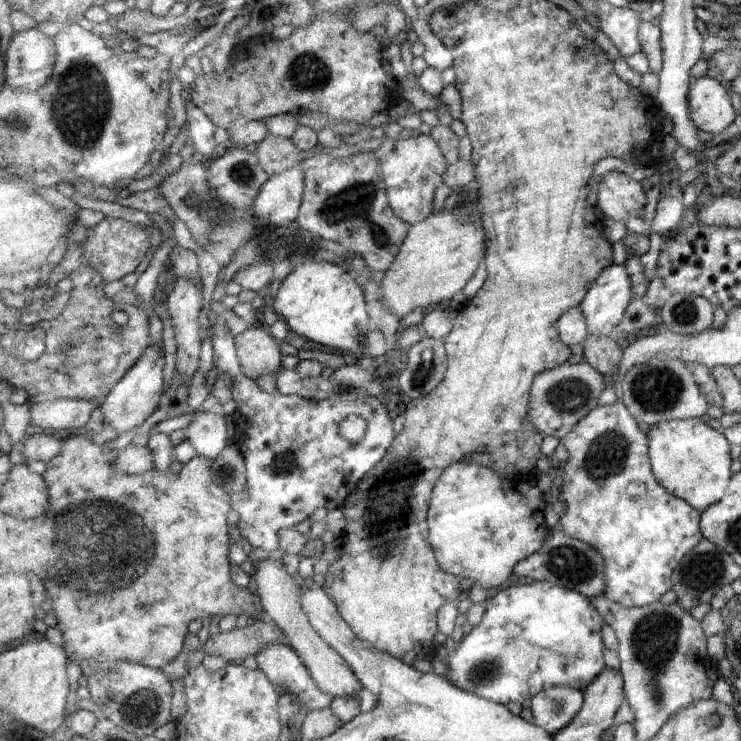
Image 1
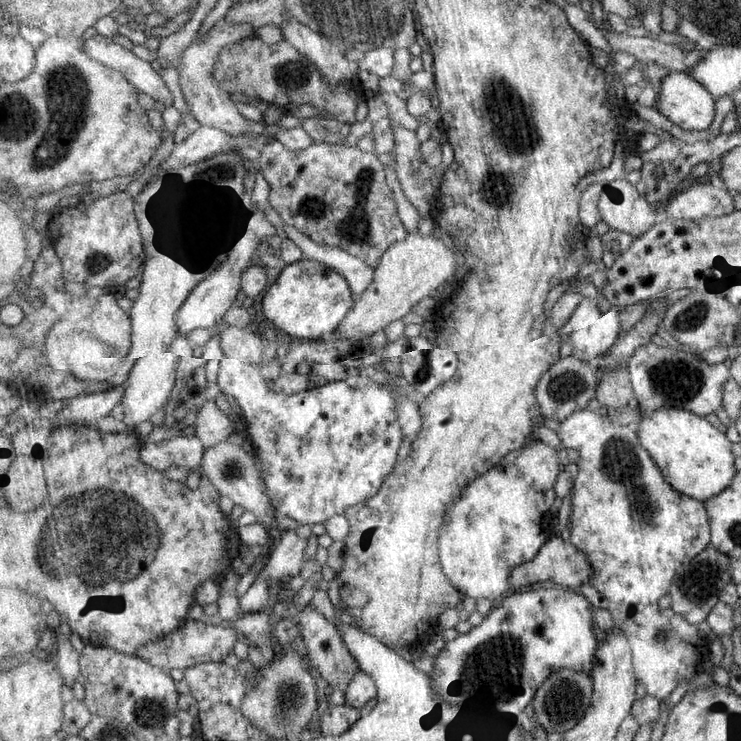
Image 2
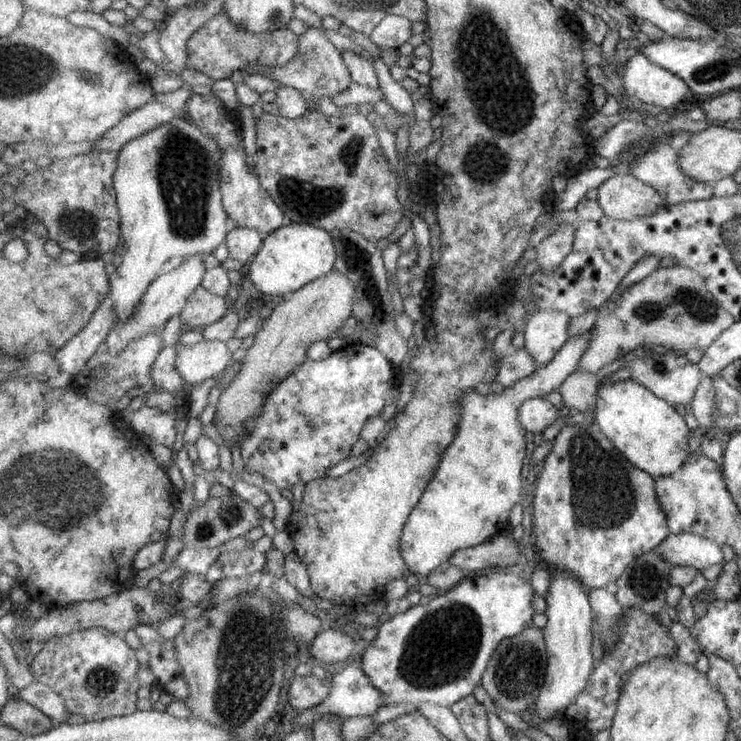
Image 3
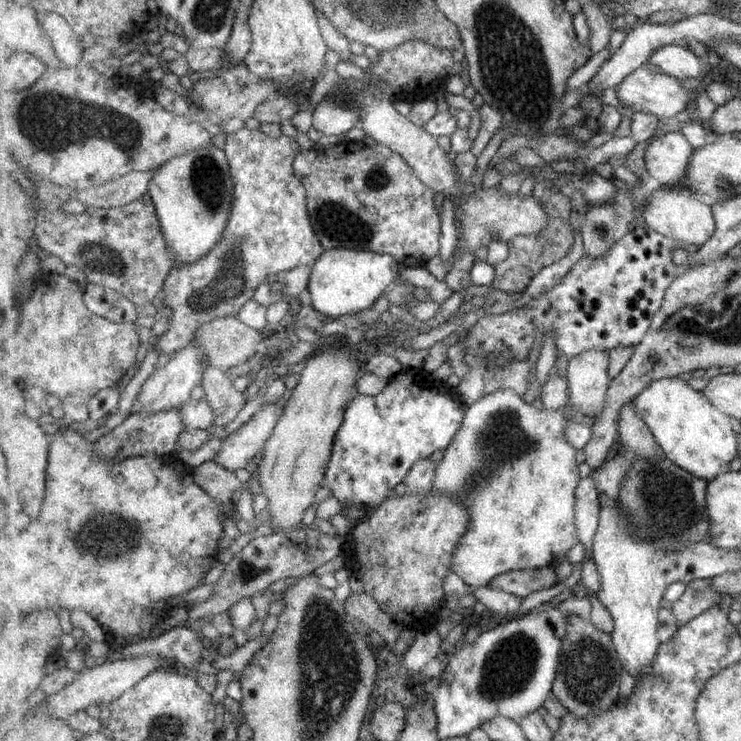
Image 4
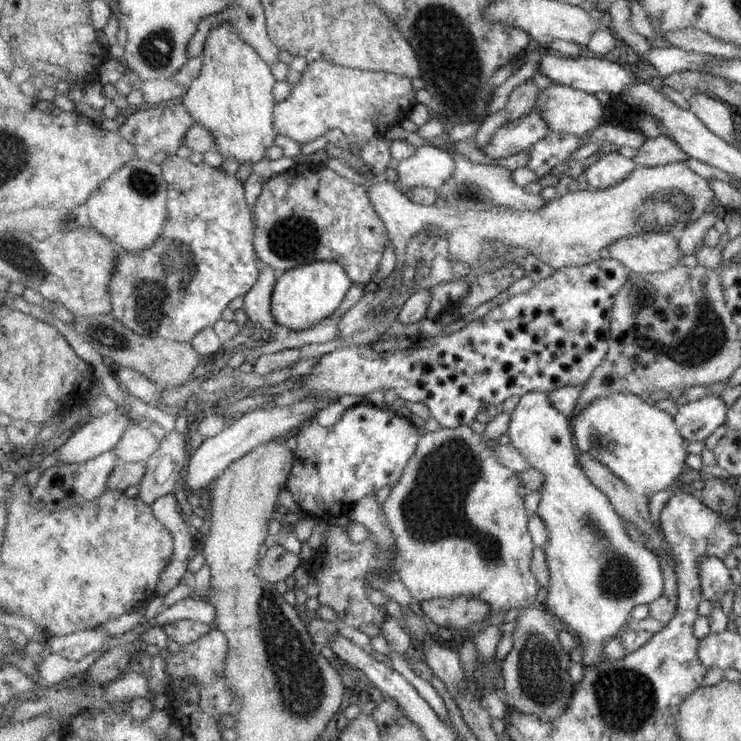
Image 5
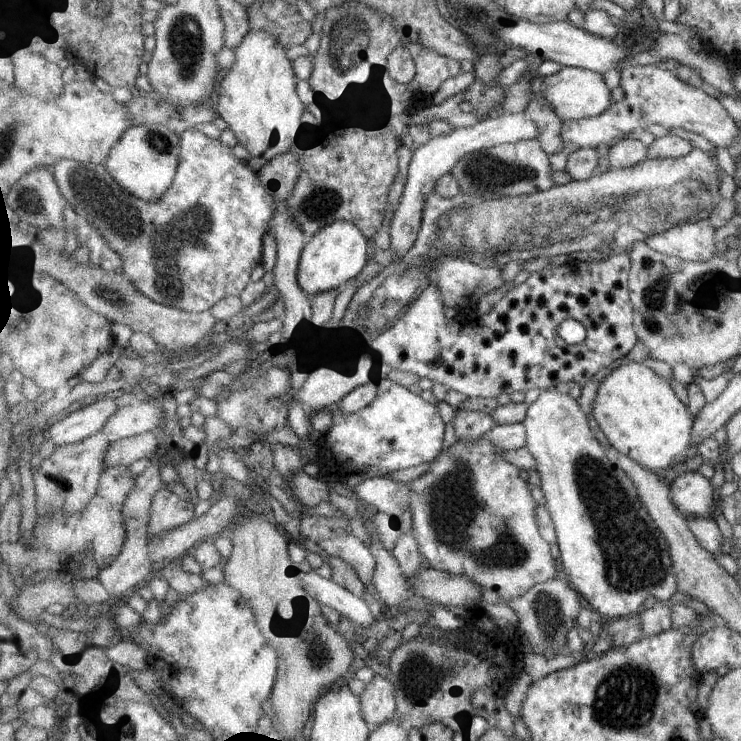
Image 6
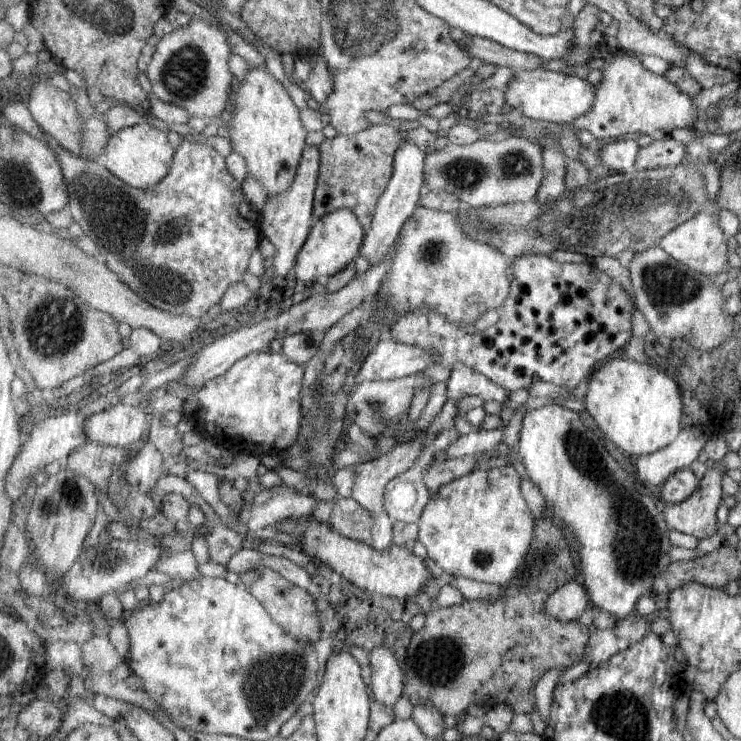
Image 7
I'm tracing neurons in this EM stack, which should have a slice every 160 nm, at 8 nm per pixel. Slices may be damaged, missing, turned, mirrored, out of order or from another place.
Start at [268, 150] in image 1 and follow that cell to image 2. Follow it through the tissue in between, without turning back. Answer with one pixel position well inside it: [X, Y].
[212, 106]

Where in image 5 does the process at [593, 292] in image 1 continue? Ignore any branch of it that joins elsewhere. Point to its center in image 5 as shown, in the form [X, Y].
[599, 574]

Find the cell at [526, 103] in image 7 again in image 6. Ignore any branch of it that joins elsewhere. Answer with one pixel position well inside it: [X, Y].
[575, 93]

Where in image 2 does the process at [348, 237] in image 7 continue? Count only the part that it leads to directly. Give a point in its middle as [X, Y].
[309, 301]

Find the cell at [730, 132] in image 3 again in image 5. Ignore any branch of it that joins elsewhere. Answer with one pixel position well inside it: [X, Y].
[433, 245]

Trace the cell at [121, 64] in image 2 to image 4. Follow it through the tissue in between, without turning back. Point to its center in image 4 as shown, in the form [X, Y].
[67, 44]

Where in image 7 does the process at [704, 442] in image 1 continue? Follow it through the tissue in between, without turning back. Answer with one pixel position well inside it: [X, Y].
[641, 409]

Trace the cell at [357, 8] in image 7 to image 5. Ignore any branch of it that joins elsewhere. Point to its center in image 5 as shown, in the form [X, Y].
[363, 104]

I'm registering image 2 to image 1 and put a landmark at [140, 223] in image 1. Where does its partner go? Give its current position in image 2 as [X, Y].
[132, 224]

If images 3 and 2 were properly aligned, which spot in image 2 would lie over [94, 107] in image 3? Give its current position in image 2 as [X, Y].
[103, 146]

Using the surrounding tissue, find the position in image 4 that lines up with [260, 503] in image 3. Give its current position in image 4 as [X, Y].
[322, 537]

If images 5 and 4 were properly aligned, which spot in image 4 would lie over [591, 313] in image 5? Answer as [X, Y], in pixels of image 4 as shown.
[638, 291]

